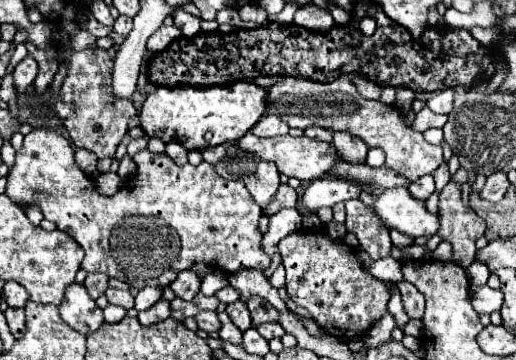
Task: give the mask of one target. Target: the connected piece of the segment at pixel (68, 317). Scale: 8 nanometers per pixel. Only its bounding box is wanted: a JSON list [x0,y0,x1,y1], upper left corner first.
[60,282,104,334]

